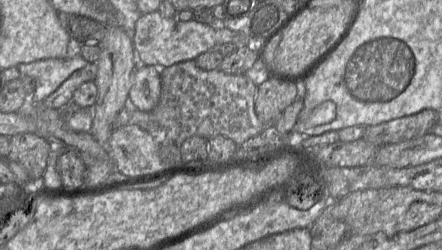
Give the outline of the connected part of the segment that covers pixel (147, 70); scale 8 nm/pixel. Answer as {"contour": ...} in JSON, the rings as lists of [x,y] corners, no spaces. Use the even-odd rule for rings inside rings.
{"contour":[[[138,65],[129,93],[129,105],[144,112],[151,112],[159,103],[162,92],[160,68]]]}

